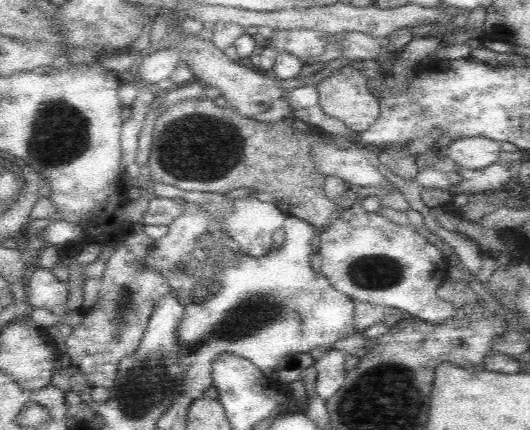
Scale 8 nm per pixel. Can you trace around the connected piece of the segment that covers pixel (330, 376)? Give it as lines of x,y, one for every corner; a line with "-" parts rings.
333,347
314,362
317,372
316,395
321,399
327,400
333,397
343,385
347,372
345,370
345,356
344,352

